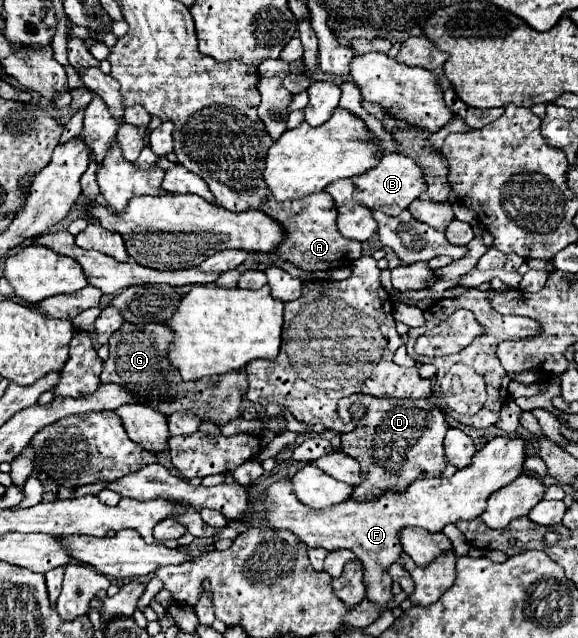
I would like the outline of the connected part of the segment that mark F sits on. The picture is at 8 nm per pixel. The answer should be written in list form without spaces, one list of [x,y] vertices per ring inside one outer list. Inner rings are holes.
[[[496,437],[488,441],[472,459],[472,467],[456,471],[450,479],[446,477],[430,477],[418,479],[408,485],[402,493],[386,491],[378,499],[372,501],[354,501],[348,499],[344,503],[326,507],[326,509],[310,509],[296,499],[292,483],[288,479],[276,481],[268,487],[268,495],[264,495],[266,519],[272,529],[288,529],[308,547],[324,547],[326,551],[350,549],[364,567],[364,585],[366,597],[372,599],[386,609],[386,603],[392,599],[392,577],[388,575],[388,567],[400,557],[400,539],[398,533],[402,527],[422,527],[426,531],[438,533],[446,525],[456,523],[460,519],[472,521],[486,509],[488,497],[512,483],[524,469],[524,441],[520,437]]]

